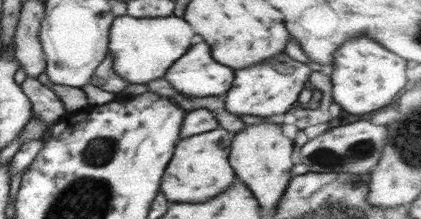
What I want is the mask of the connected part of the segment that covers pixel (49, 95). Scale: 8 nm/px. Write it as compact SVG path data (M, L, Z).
M26 77L20 86L23 93L28 96L33 115L37 120L48 123L52 128L65 116L66 110L59 97L53 90L42 85L37 78Z

